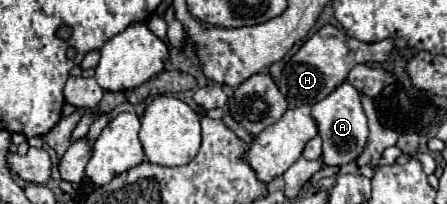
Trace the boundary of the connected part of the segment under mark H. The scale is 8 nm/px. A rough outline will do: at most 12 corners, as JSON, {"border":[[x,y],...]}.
{"border":[[332,25],[286,63],[288,107],[330,95],[358,63],[386,61],[392,38],[362,43]]}

